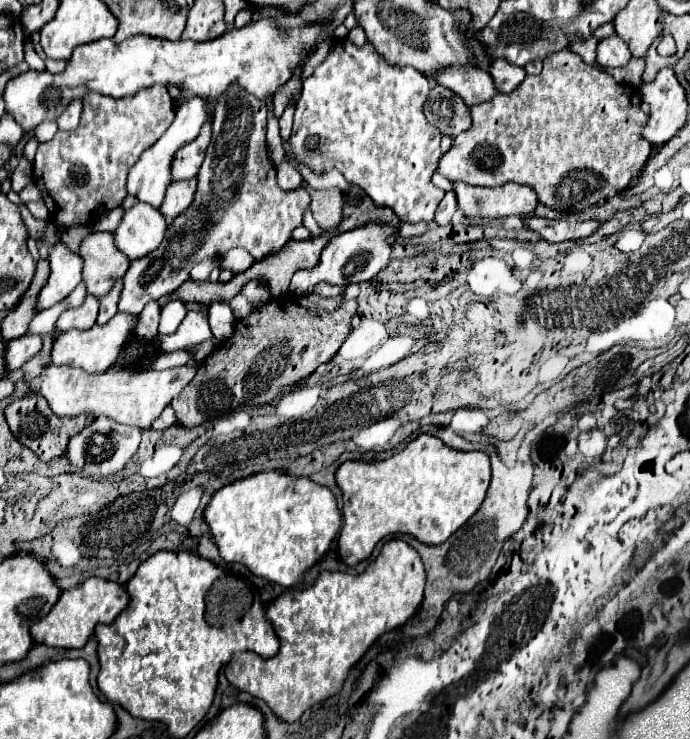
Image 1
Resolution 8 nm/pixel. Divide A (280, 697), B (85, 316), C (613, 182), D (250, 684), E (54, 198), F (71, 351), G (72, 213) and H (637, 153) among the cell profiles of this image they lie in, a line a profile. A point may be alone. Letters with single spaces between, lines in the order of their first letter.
A D
B
C H
E G
F

